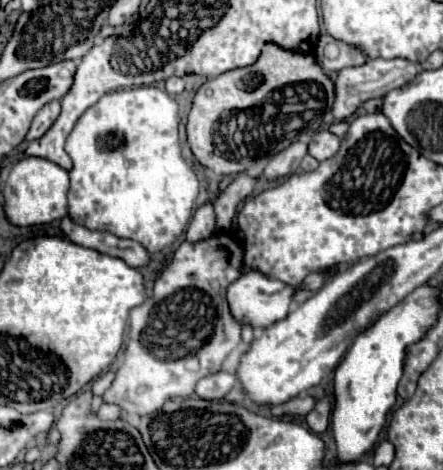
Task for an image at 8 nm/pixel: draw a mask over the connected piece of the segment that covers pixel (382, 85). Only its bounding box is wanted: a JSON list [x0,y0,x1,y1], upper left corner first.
[333,58,421,120]

